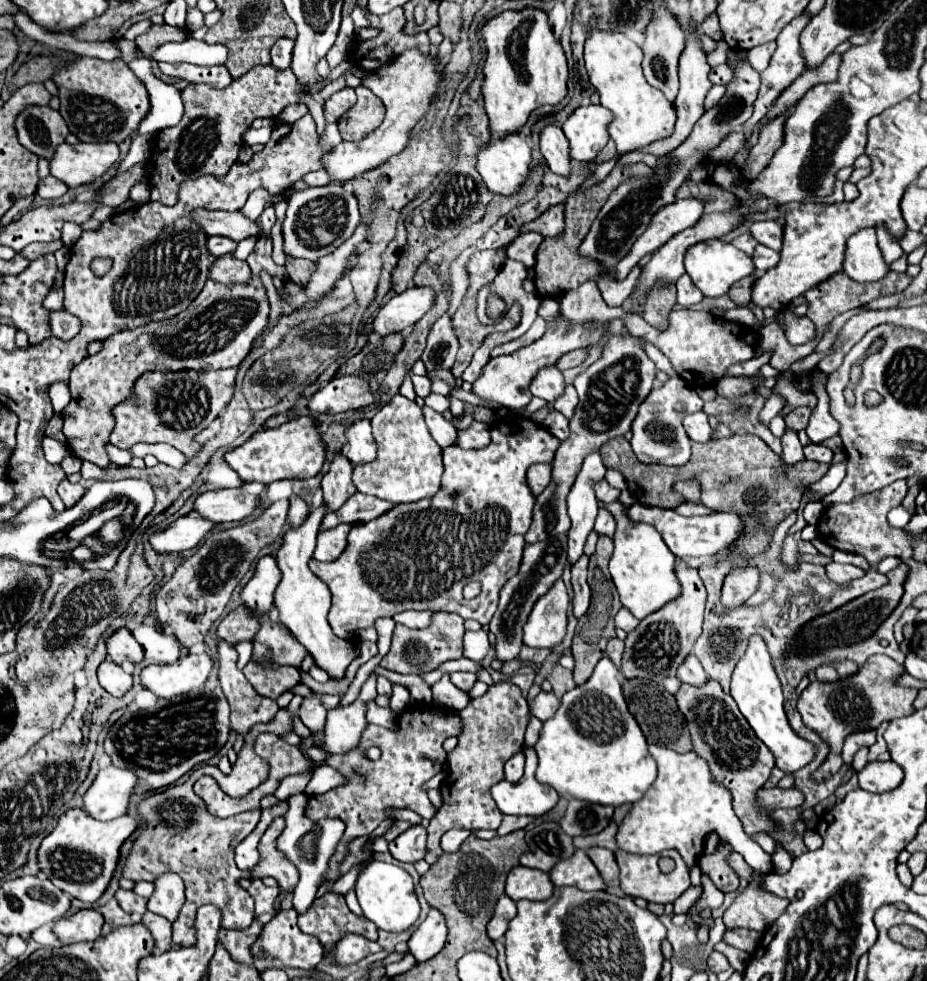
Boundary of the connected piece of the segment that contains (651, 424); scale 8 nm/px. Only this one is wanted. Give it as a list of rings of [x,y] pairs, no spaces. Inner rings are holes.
[[[670,377],[666,383],[658,383],[650,395],[640,405],[640,411],[632,423],[632,451],[642,463],[662,463],[662,465],[684,465],[690,459],[690,437],[682,427],[682,419],[688,413],[700,411],[704,401],[698,393],[682,379]]]

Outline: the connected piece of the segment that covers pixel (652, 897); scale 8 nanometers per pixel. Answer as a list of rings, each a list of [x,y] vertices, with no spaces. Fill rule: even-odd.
[[[620,849],[614,855],[616,855],[616,863],[620,867],[620,889],[628,897],[642,897],[646,901],[666,905],[666,903],[674,903],[690,887],[690,869],[676,849],[670,849],[664,853],[676,861],[676,867],[672,873],[660,871],[660,867],[658,867],[660,855],[632,855],[632,853],[626,853]]]

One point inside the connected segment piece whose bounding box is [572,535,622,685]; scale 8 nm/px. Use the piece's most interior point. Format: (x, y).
(594, 629)

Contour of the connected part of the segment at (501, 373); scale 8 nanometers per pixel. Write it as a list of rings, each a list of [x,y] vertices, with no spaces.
[[[544,299],[540,309],[538,309],[538,315],[548,319],[550,325],[552,325],[552,321],[556,321],[556,327],[548,327],[548,331],[542,339],[538,339],[538,341],[534,341],[534,343],[530,343],[530,345],[526,345],[510,355],[491,358],[484,366],[481,376],[472,385],[472,393],[476,397],[480,397],[486,403],[500,403],[510,411],[524,409],[532,399],[528,385],[530,385],[530,379],[534,377],[534,371],[538,371],[544,365],[554,365],[568,351],[596,343],[604,331],[604,325],[592,325],[592,323],[568,327],[564,317],[560,315],[560,307],[558,307],[556,299]]]

